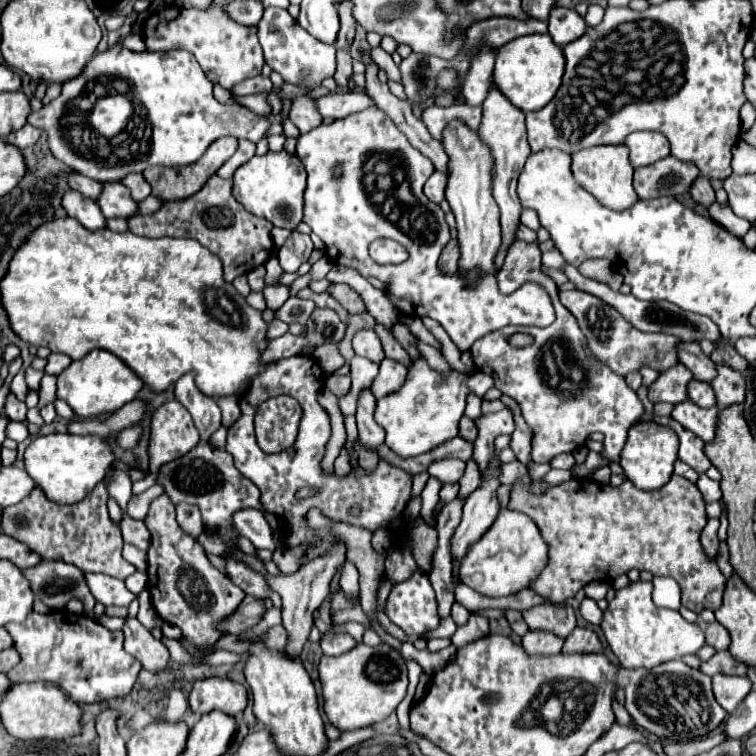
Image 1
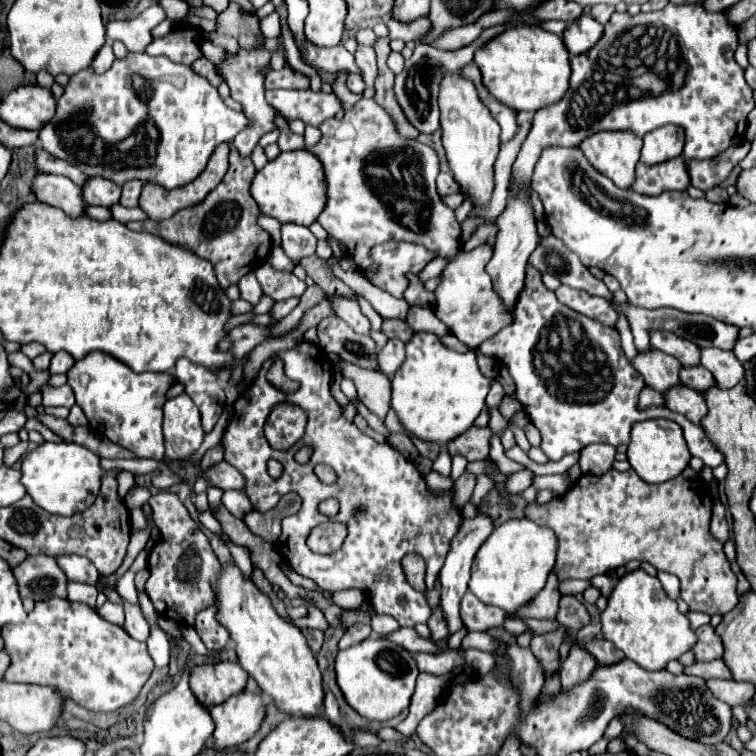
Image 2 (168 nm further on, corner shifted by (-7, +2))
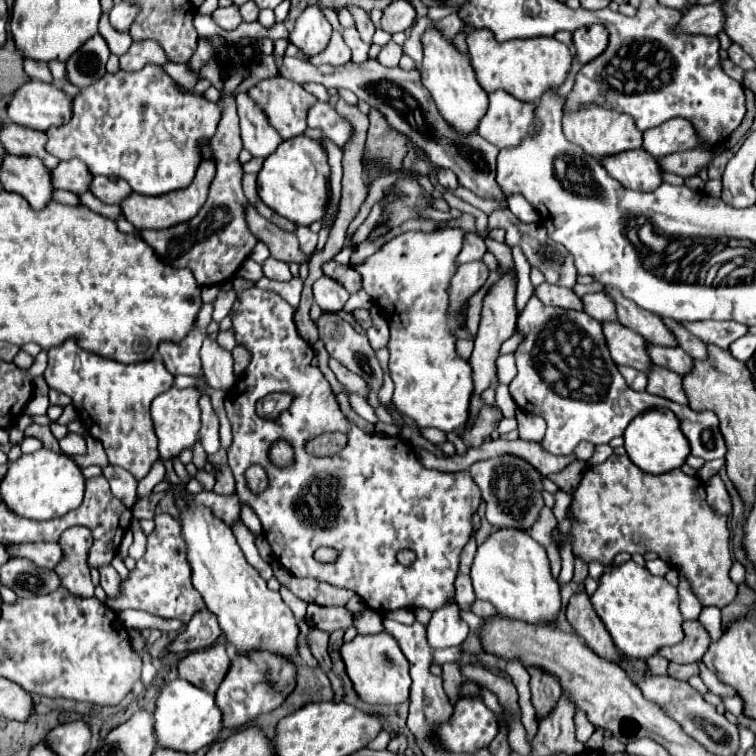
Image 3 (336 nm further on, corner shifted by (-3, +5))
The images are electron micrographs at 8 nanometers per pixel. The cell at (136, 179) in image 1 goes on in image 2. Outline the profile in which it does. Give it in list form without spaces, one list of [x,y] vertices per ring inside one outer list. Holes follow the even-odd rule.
[[[129,180],[129,184],[123,184],[123,194],[121,194],[121,202],[123,206],[127,208],[133,208],[133,206],[139,206],[137,200],[139,200],[139,194],[141,194],[141,180]]]

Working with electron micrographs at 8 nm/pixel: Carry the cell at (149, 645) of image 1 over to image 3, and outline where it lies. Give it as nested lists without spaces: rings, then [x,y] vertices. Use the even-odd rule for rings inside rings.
[[[103,565],[103,567],[99,569],[99,573],[101,573],[101,587],[105,589],[105,593],[107,593],[109,597],[115,597],[117,591],[119,591],[119,583],[121,583],[119,573],[117,573],[111,565]]]

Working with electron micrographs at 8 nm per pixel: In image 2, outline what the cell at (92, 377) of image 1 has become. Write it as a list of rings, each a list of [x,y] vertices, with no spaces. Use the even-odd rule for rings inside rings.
[[[105,352],[87,354],[83,360],[77,360],[77,364],[67,374],[67,384],[75,392],[77,406],[83,408],[93,430],[107,436],[111,442],[133,450],[139,458],[155,460],[161,460],[165,454],[161,418],[165,392],[171,382],[173,378],[169,374],[135,374],[127,364]]]

